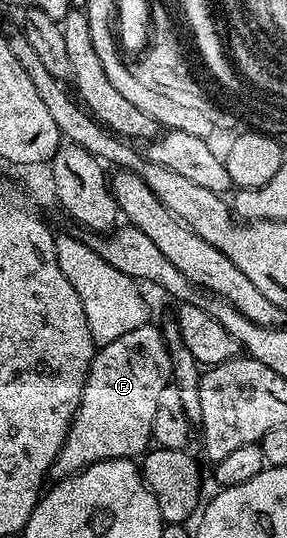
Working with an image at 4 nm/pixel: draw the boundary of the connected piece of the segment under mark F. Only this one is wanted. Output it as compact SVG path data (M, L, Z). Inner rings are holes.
M147 322L136 330L128 330L128 334L116 338L116 342L103 344L95 351L90 369L86 372L84 394L80 398L78 409L64 438L64 446L52 469L55 477L65 478L74 475L75 472L83 472L96 462L138 458L151 447L154 434L152 421L156 418L156 405L160 394L172 380L167 341L166 336L162 337L160 329L153 328L153 323Z

